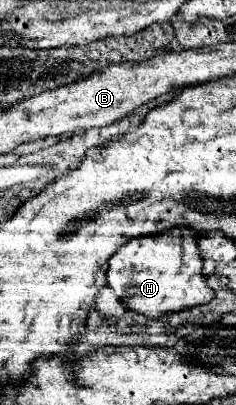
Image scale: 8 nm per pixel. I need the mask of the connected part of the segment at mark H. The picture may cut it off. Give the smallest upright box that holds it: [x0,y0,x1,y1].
[106,226,216,318]

